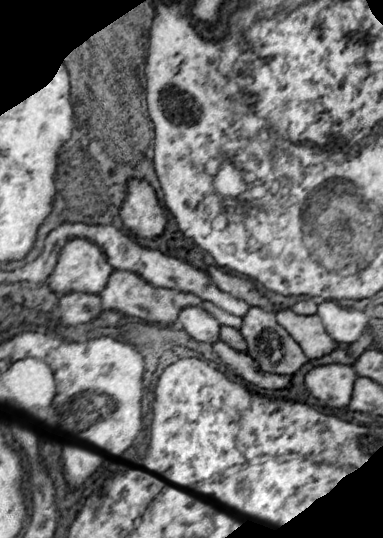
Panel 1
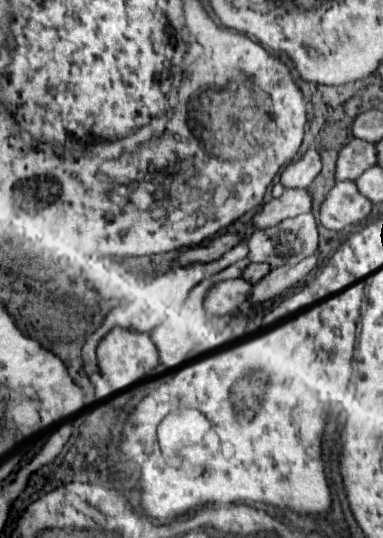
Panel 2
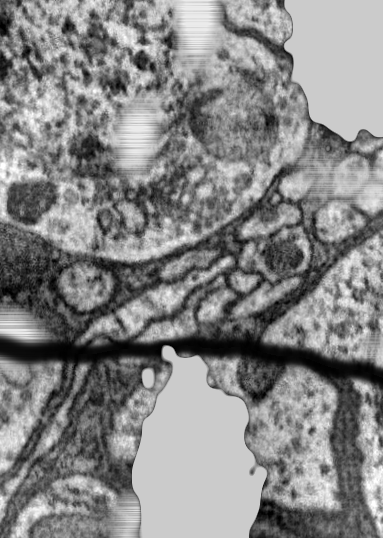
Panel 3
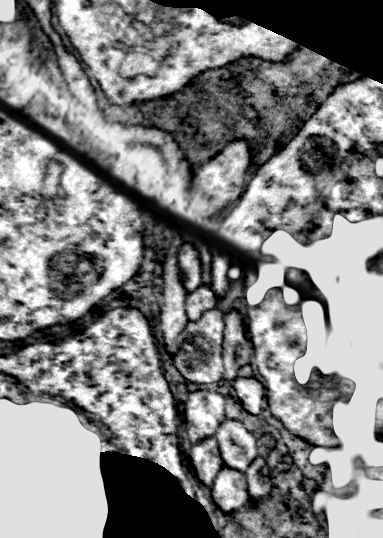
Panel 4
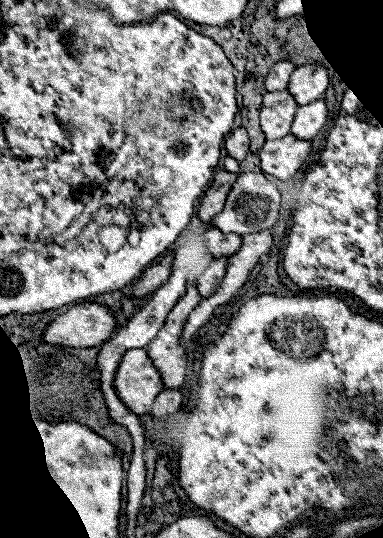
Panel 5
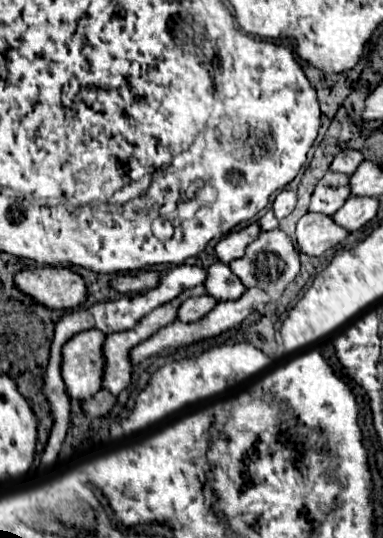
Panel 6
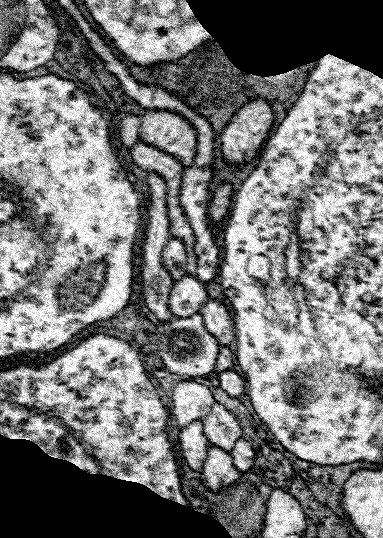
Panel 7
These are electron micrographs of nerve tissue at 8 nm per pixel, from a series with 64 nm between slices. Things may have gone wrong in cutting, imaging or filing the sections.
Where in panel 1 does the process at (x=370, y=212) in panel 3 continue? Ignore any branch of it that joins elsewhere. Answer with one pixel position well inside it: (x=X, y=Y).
(x=367, y=396)

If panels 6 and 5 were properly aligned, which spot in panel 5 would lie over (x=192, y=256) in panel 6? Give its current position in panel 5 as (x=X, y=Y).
(x=177, y=238)

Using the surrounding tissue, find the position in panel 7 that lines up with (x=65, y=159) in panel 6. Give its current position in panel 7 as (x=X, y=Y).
(x=354, y=207)

